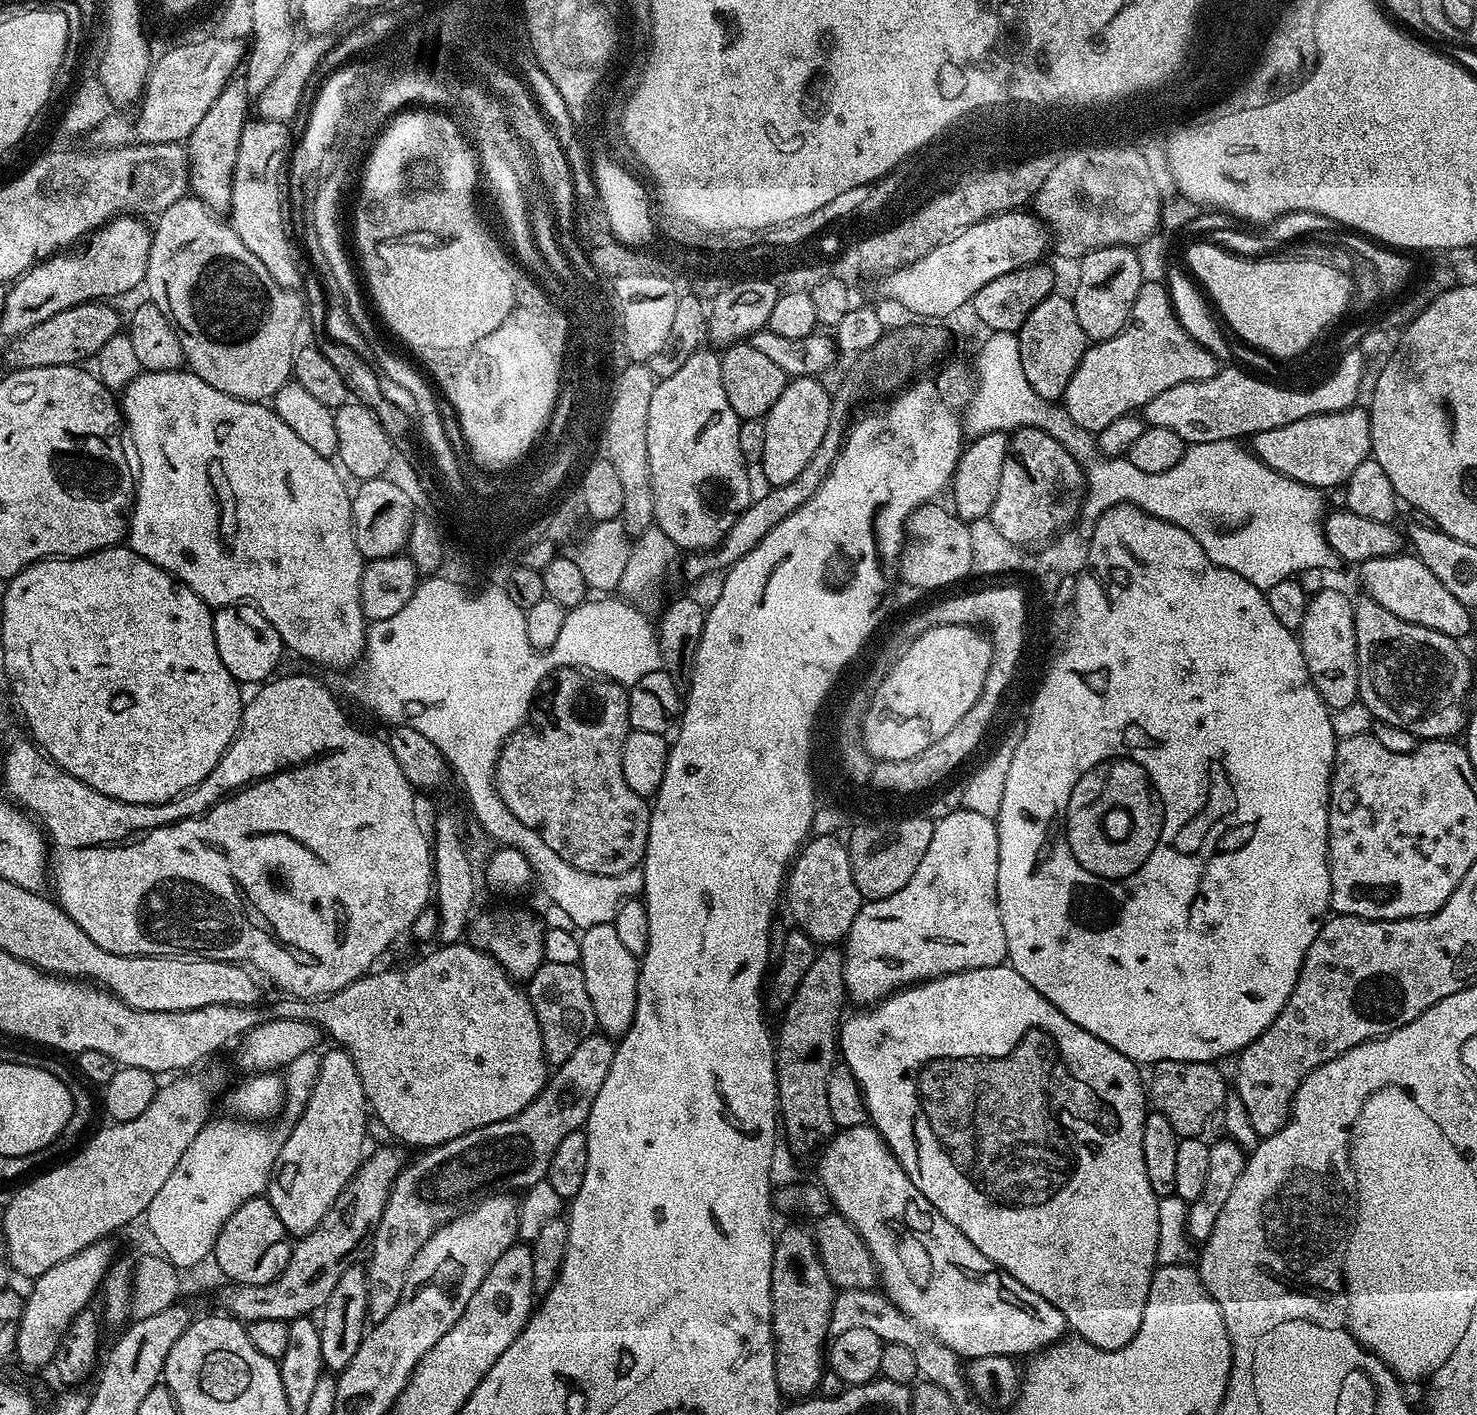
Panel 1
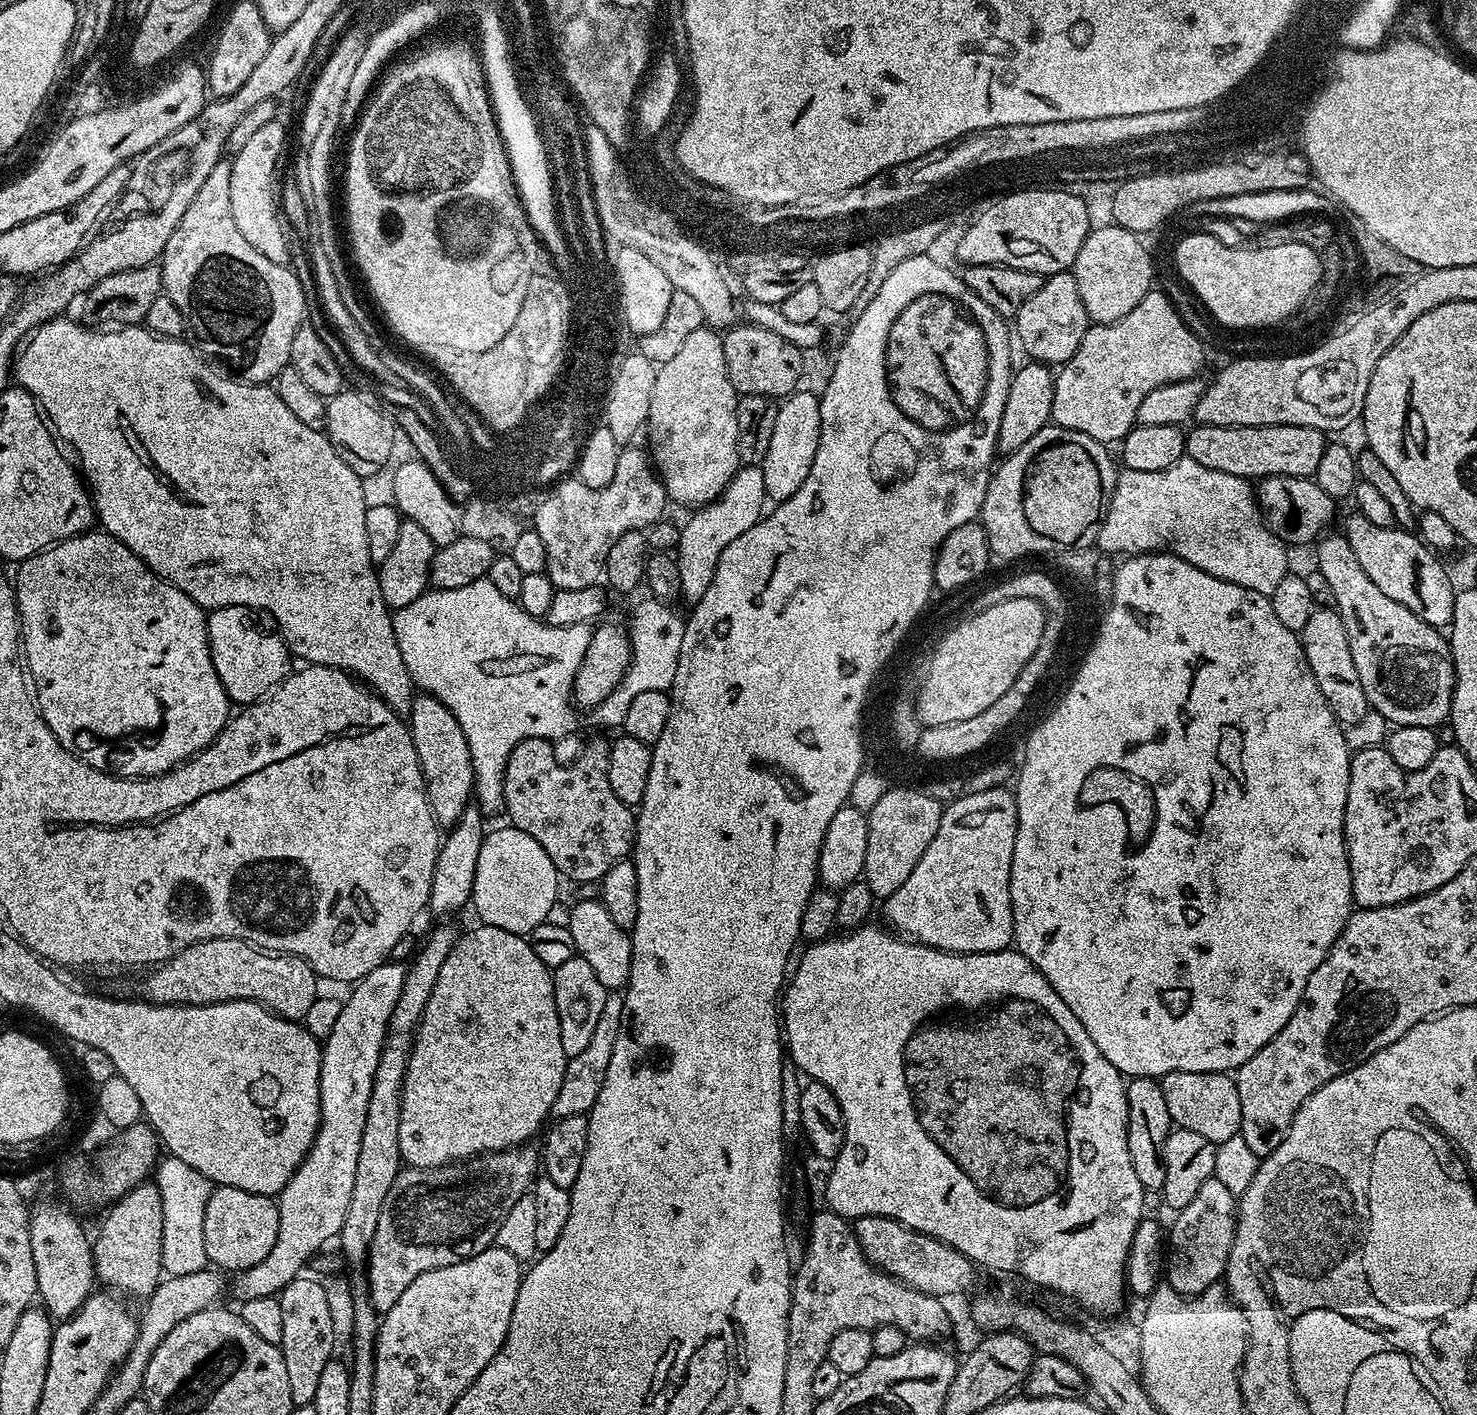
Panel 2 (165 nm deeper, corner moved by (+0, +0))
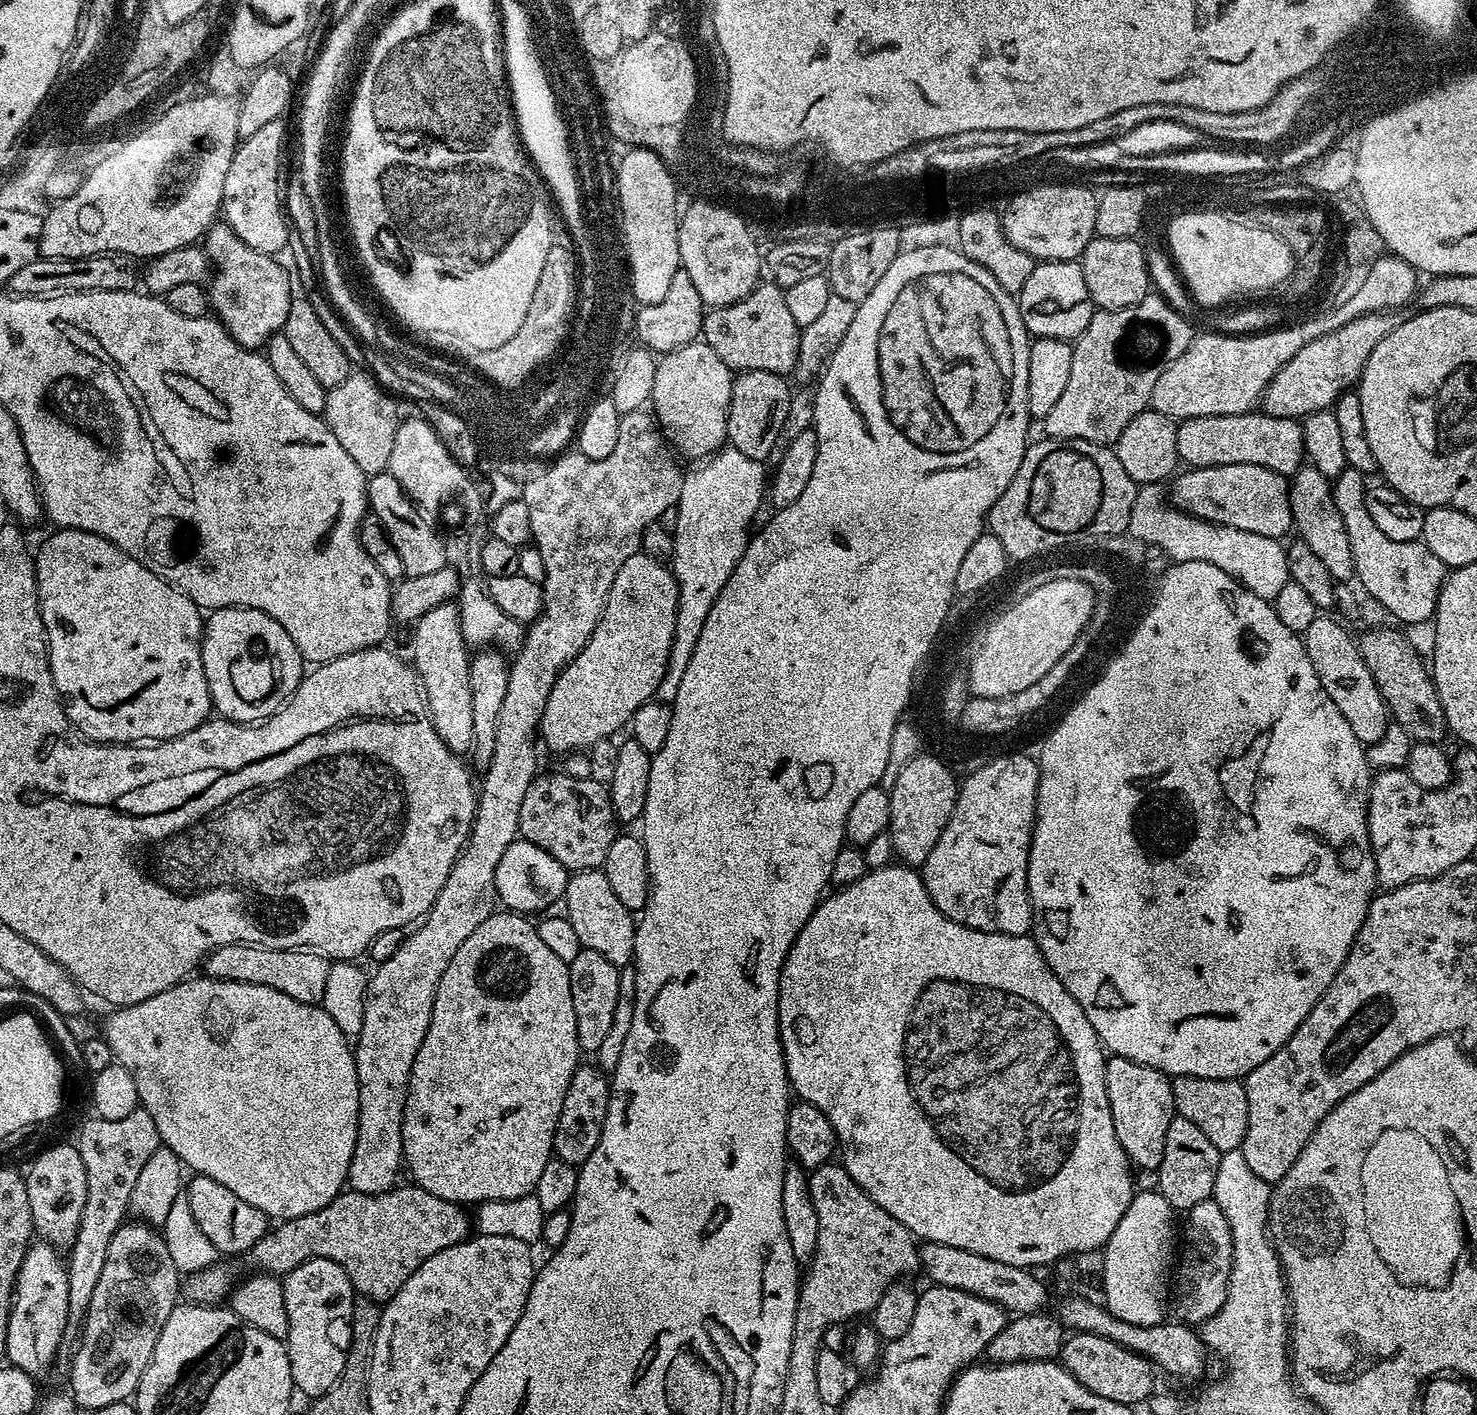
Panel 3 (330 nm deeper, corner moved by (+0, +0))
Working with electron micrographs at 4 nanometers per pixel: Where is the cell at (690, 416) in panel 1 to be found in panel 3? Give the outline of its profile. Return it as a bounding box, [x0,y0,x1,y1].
[650,342,733,458]

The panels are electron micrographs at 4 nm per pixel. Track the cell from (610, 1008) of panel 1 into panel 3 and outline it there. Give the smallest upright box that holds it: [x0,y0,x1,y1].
[563,868,636,966]

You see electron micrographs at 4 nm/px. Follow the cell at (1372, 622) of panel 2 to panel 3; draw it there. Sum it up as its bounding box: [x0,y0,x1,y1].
[1288,466,1354,581]

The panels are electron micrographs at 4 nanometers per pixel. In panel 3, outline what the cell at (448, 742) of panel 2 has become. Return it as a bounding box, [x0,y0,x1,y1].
[410,602,474,753]

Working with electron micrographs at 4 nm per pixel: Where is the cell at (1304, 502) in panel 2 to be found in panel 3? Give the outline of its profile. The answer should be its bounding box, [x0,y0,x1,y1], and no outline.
[1170,464,1294,540]

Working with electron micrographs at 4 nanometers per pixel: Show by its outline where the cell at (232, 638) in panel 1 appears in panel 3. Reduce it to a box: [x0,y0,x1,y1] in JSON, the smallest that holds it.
[200,608,306,724]

